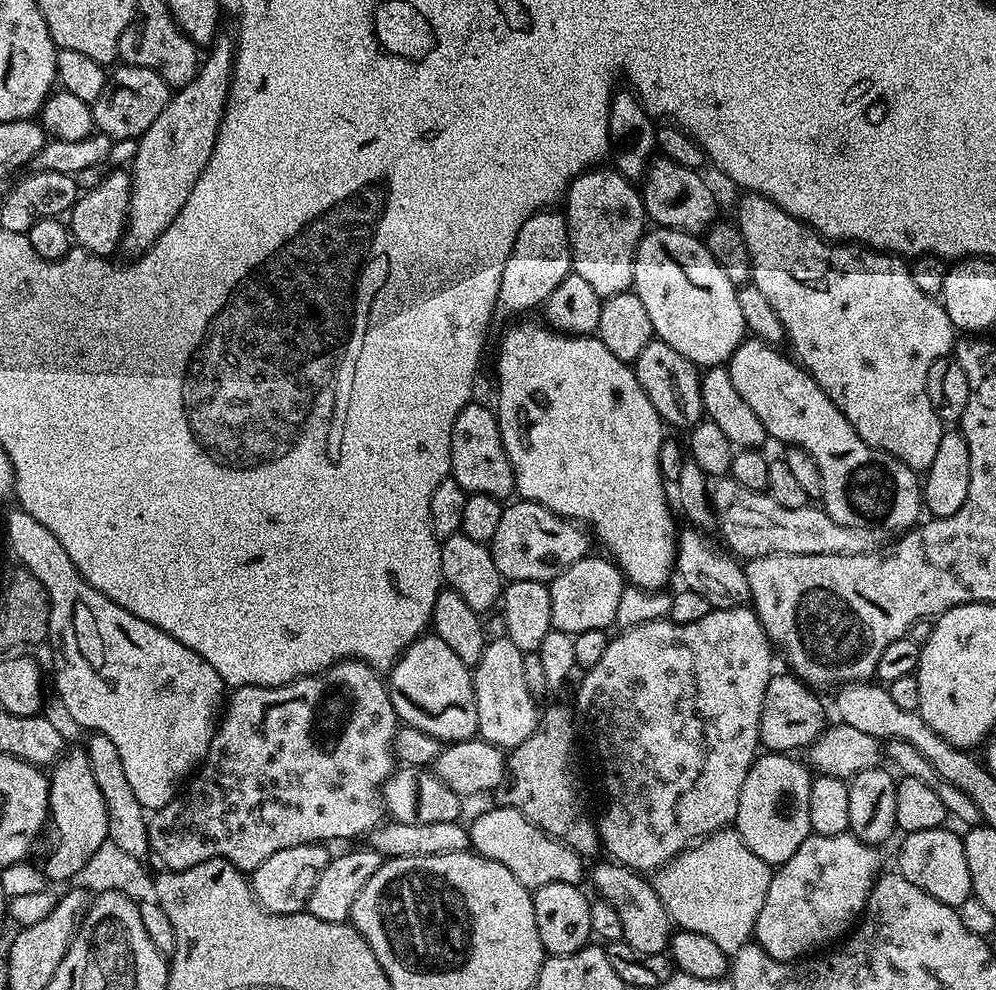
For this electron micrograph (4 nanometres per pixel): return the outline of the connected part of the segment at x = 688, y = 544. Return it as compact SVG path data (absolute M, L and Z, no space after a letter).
M686 526L677 533L676 563L677 577L683 581L683 587L702 594L712 608L739 608L751 601L749 582L741 563L727 551L716 548L703 534L703 531Z

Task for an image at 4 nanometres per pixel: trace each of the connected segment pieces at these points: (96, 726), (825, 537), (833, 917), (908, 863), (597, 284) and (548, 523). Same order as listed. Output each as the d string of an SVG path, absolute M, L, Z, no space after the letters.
M17 510L9 514L8 544L12 547L13 554L20 559L17 561L22 567L30 574L34 574L34 578L38 578L38 582L42 582L42 586L48 591L48 640L53 650L56 651L56 692L60 695L61 706L68 711L68 716L74 723L88 728L89 733L101 732L103 736L110 738L110 742L114 742L114 747L118 749L118 758L122 758L122 770L126 770L126 778L131 788L134 789L138 802L145 810L155 810L166 806L181 791L180 779L188 775L191 777L208 755L208 747L212 741L212 735L216 733L218 717L221 715L222 705L226 700L226 691L224 692L226 681L218 678L218 670L210 666L207 656L194 654L194 650L182 646L182 642L170 638L170 634L158 630L158 626L150 626L150 622L130 614L130 610L118 606L113 600L106 598L98 590L94 590L94 586L86 583L77 568L72 565L70 554L62 550L62 542L58 542L58 538L54 538L54 534L50 534L50 530L46 530L46 526L42 526L38 518L30 518L29 512Z
M720 478L715 481L711 489L711 503L712 511L715 513L715 527L720 527L725 542L729 544L727 547L745 561L774 554L862 554L877 551L882 544L881 533L875 527L842 526L834 522L834 518L830 518L830 514L820 506L786 510L786 506L778 506L778 502L774 502L774 498L770 498L767 491L746 490L746 486L738 486L738 482L731 478Z
M849 831L833 836L809 834L802 846L798 846L798 850L790 854L788 861L773 871L770 890L766 890L766 902L762 902L762 910L758 910L755 943L760 944L772 960L796 962L820 950L815 948L820 948L823 944L831 945L839 941L849 931L847 928L852 923L853 927L861 919L864 909L868 907L872 888L882 872L880 856L876 852L879 851L873 845L862 842Z
M945 826L907 833L900 844L898 870L904 875L906 882L914 882L914 886L926 890L926 894L938 898L938 902L959 909L960 904L972 896L972 883L970 866L966 866L966 850L961 833L951 832L950 828Z
M596 166L573 180L566 193L572 272L586 278L601 298L632 288L636 247L646 231L644 198L631 179L611 167Z
M520 498L517 501L517 504L509 503L505 507L502 519L498 521L498 531L490 545L494 566L498 566L505 581L551 582L558 574L562 574L562 570L589 555L589 533L577 521L558 516L533 500Z

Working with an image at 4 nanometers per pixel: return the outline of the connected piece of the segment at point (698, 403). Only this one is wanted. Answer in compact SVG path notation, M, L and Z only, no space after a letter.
M652 339L638 354L634 361L634 371L638 382L644 388L644 392L650 398L654 410L658 410L661 420L665 425L690 430L700 423L704 416L704 390L700 386L701 373L697 365L691 364L674 346L666 346L666 342Z

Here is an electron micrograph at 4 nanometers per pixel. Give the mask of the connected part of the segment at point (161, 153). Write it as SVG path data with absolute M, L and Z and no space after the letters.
M217 35L207 52L193 80L185 88L171 93L168 105L162 110L162 114L154 118L150 130L143 132L135 145L136 153L132 156L132 168L130 167L132 193L128 203L128 223L124 226L123 251L139 254L154 246L154 242L163 234L166 226L174 222L178 210L186 206L186 198L190 198L194 182L198 182L202 170L206 170L206 162L210 162L216 134L220 131L220 117L224 115L224 107L228 101L228 85L232 82L232 62L236 58L233 37Z

